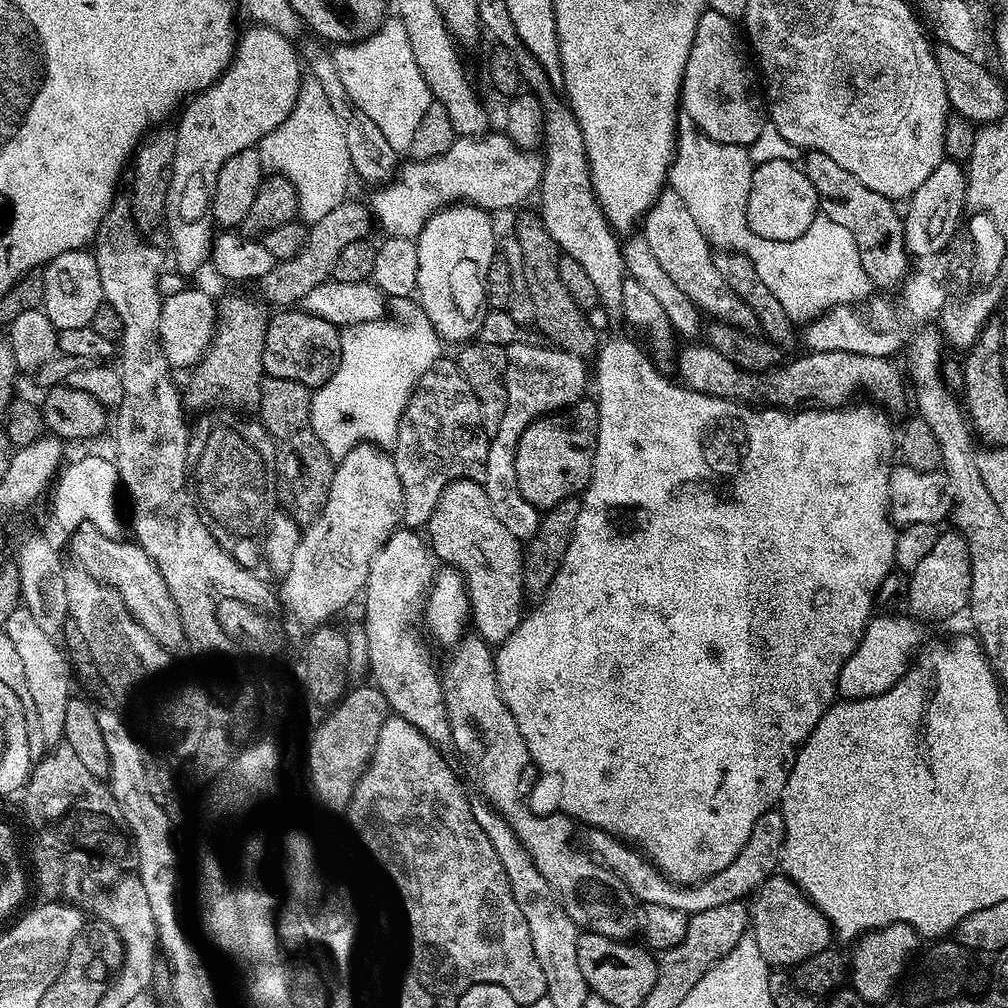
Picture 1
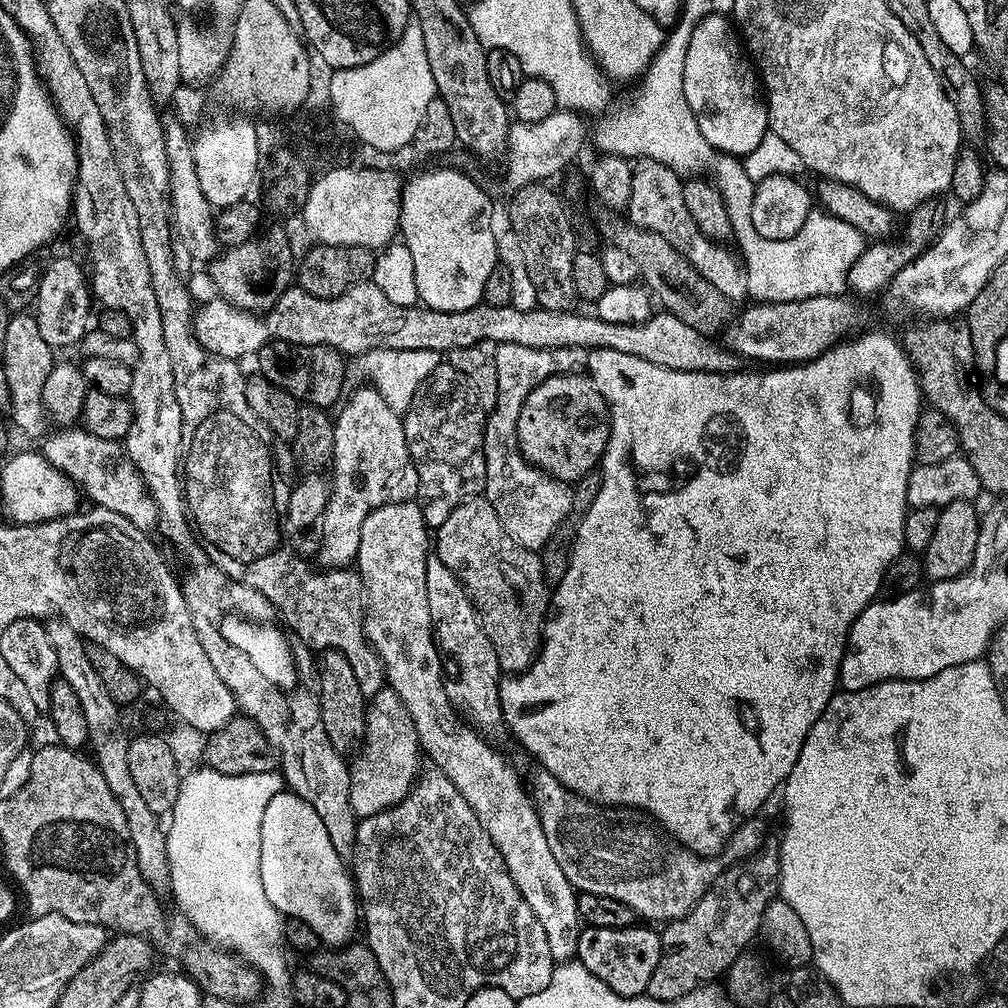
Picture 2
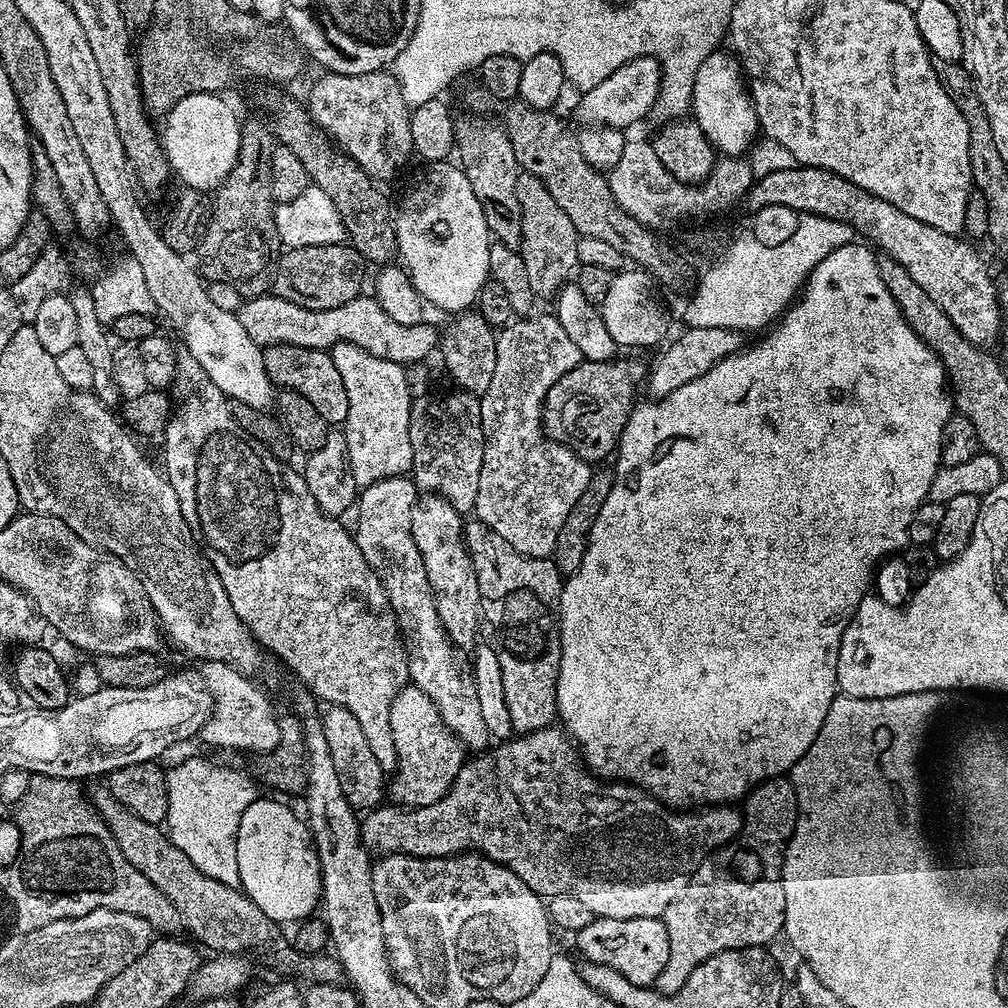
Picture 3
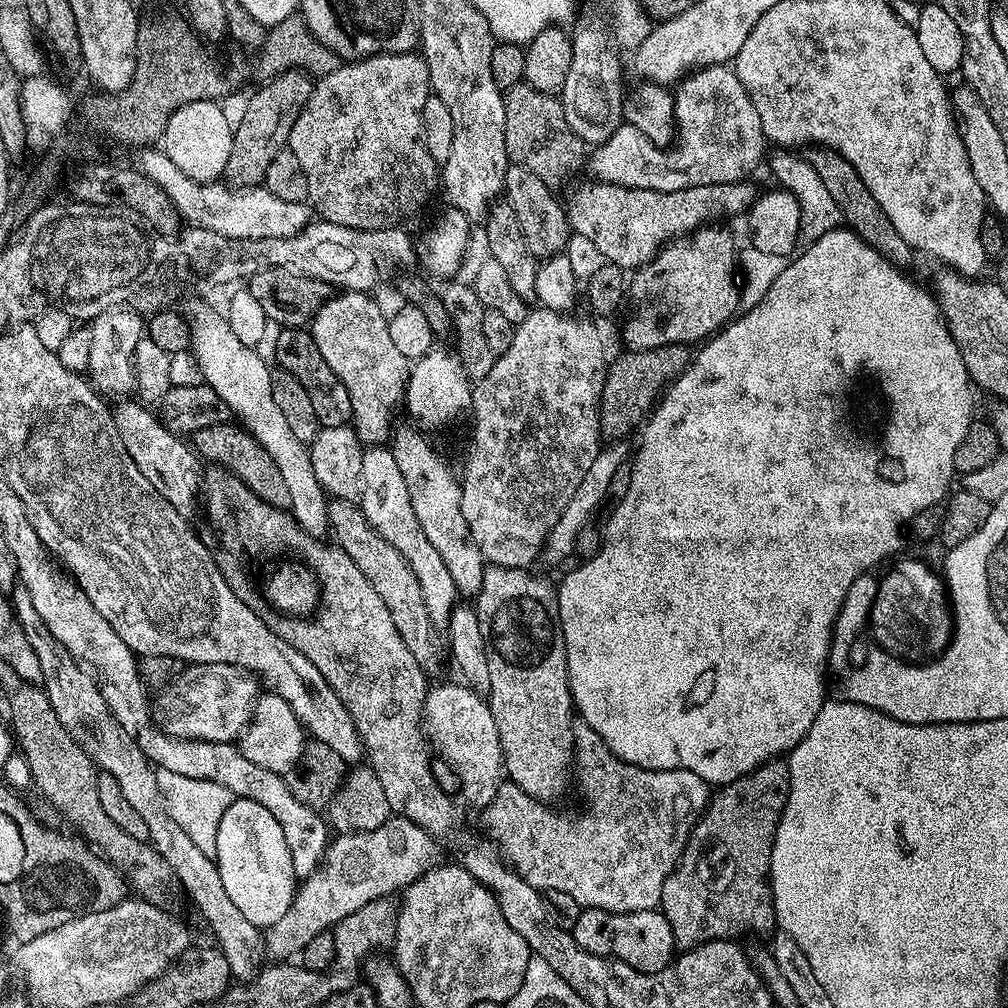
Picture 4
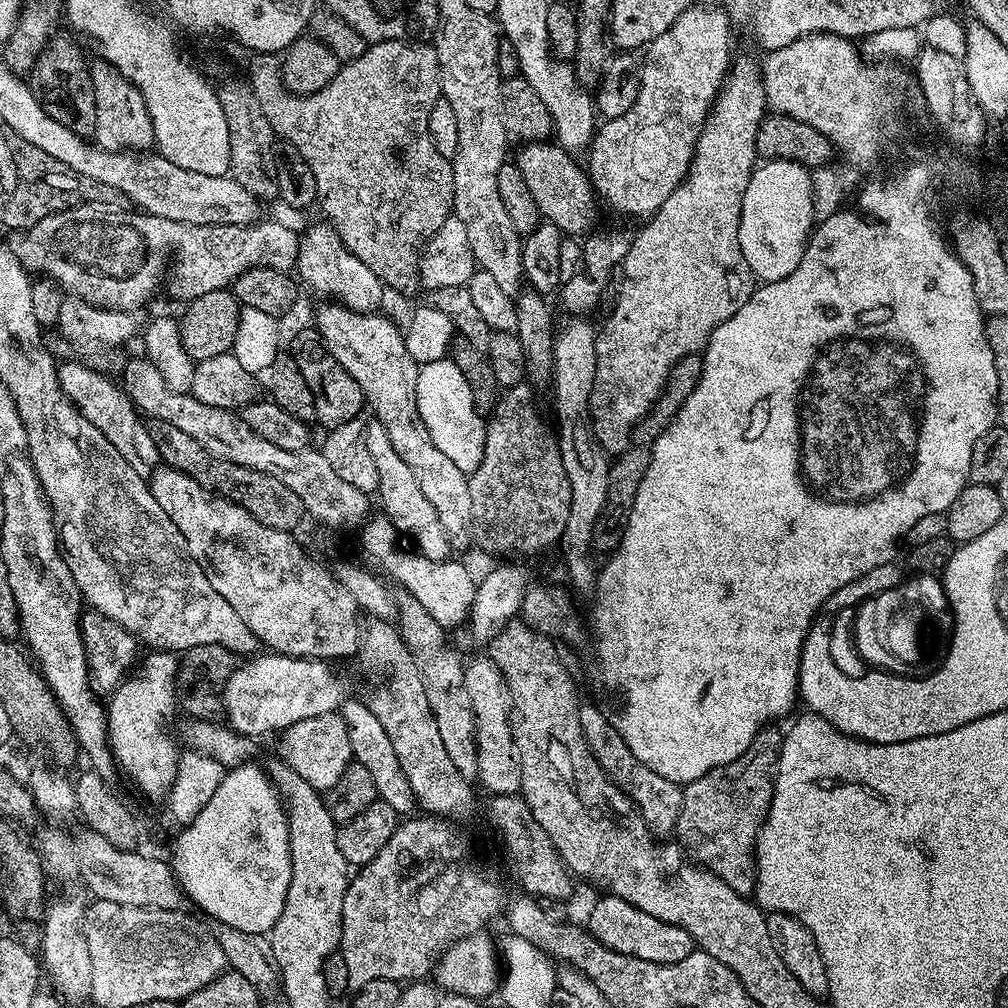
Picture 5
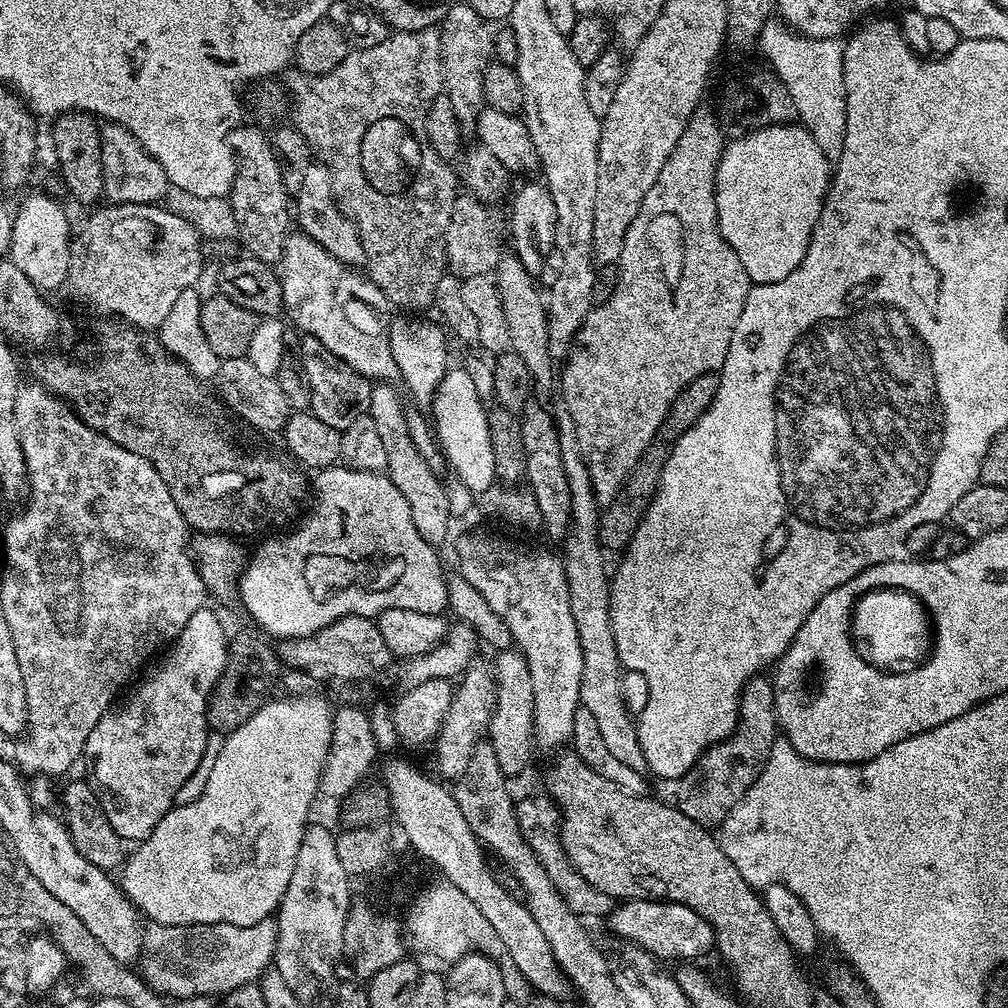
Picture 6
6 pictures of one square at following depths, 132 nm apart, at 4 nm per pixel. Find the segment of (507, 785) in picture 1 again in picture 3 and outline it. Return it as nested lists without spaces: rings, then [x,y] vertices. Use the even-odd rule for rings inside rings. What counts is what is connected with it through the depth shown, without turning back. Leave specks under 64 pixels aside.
[[[435,494],[419,497],[410,518],[410,530],[414,534],[414,546],[422,554],[426,566],[426,578],[436,599],[438,618],[449,640],[457,649],[472,650],[478,644],[482,632],[482,601],[478,590],[478,578],[474,574],[474,562],[464,541],[465,517],[446,498]]]

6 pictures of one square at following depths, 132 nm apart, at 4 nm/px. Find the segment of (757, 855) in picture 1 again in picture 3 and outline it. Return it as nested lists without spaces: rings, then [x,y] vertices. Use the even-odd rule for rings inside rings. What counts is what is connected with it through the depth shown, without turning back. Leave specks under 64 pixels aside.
[[[549,726],[537,732],[527,732],[509,738],[495,745],[497,748],[492,752],[492,784],[484,784],[484,776],[472,765],[472,762],[465,763],[456,775],[456,780],[447,794],[437,804],[422,806],[421,808],[403,808],[400,806],[381,806],[373,808],[367,813],[368,817],[360,820],[360,841],[364,847],[376,854],[391,854],[402,852],[405,856],[443,856],[451,858],[457,854],[464,854],[471,849],[473,853],[480,856],[489,856],[494,862],[504,864],[530,890],[534,890],[541,898],[549,898],[554,895],[573,895],[583,905],[593,911],[595,917],[605,916],[606,918],[654,918],[663,917],[664,911],[686,890],[691,882],[692,876],[698,870],[698,866],[706,859],[709,852],[715,852],[721,844],[728,844],[736,837],[743,827],[743,817],[739,811],[735,812],[732,806],[700,806],[695,810],[677,810],[666,804],[660,803],[650,792],[643,788],[637,788],[634,784],[623,782],[605,782],[592,775],[584,767],[584,761],[575,744],[572,743],[567,732],[560,726]]]

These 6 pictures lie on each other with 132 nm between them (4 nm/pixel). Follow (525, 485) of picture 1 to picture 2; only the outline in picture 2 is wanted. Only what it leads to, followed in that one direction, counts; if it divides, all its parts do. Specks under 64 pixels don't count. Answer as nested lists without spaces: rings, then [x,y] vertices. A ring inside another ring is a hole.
[[[579,371],[563,372],[542,382],[522,406],[516,427],[516,442],[520,445],[520,453],[535,468],[540,468],[559,480],[575,482],[588,472],[597,471],[604,455],[604,447],[610,438],[610,414],[606,398],[598,390],[598,386],[587,374]]]

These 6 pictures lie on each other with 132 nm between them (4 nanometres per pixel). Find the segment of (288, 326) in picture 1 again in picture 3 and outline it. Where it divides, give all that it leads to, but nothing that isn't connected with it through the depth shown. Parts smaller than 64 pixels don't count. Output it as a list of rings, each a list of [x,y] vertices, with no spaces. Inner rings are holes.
[[[270,344],[263,349],[266,374],[272,379],[277,389],[302,394],[322,414],[329,426],[343,425],[346,414],[350,410],[350,402],[346,398],[346,390],[342,382],[342,374],[338,374],[338,366],[334,366],[331,355],[322,348],[307,348],[293,344]]]

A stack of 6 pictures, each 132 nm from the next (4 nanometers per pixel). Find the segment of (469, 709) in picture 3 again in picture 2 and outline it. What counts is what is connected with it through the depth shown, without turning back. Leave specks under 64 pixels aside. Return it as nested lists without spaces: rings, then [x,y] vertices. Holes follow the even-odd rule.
[[[403,500],[373,508],[366,522],[362,522],[362,538],[358,542],[358,554],[354,561],[366,593],[364,633],[368,636],[368,643],[384,663],[387,687],[393,688],[398,698],[402,698],[402,706],[410,710],[421,753],[427,759],[429,756],[435,768],[446,774],[450,782],[454,782],[458,794],[462,794],[462,798],[470,802],[474,818],[482,822],[482,830],[490,834],[498,854],[502,854],[502,862],[506,862],[506,870],[510,878],[514,878],[518,894],[526,898],[526,906],[530,906],[530,910],[534,910],[534,918],[542,922],[542,930],[546,930],[546,943],[550,945],[553,961],[571,961],[578,950],[578,938],[582,931],[582,921],[576,906],[578,893],[566,878],[566,874],[562,874],[562,866],[558,866],[558,858],[554,858],[550,842],[546,842],[542,822],[538,818],[536,805],[532,803],[525,781],[524,784],[520,781],[519,774],[508,765],[507,758],[492,742],[485,739],[460,715],[455,703],[450,699],[449,689],[448,692],[444,689],[444,676],[440,673],[442,653],[432,630],[430,606],[426,606],[426,562],[429,555],[430,529],[424,521],[423,507],[416,500]]]

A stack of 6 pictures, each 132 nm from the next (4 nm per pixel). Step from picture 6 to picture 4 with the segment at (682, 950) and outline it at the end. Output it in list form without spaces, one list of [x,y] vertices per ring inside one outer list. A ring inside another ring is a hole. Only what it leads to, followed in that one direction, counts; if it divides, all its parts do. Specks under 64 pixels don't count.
[[[586,908],[578,914],[571,930],[572,937],[590,954],[606,956],[610,960],[621,960],[639,972],[660,972],[668,967],[677,951],[670,922],[659,910],[637,912],[607,912],[597,908]]]

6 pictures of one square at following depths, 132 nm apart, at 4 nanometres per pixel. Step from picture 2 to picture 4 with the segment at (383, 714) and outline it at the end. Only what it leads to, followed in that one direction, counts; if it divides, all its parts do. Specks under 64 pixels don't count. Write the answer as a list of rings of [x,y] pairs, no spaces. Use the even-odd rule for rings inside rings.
[[[464,682],[429,687],[422,727],[431,751],[437,757],[440,755],[452,767],[461,786],[472,792],[473,806],[477,810],[487,808],[500,789],[504,772],[498,726],[494,726],[494,714],[488,708],[487,699]]]

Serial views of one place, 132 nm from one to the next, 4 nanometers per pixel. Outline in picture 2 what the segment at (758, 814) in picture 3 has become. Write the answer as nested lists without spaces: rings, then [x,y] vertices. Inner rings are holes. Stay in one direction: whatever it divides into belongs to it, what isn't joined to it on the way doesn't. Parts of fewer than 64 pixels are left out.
[[[765,843],[755,856],[729,864],[685,916],[665,923],[660,932],[664,953],[648,983],[647,995],[655,1000],[677,1000],[690,994],[715,976],[723,977],[732,963],[745,951],[752,939],[757,939],[763,922],[763,912],[780,891],[780,849],[775,843]]]

